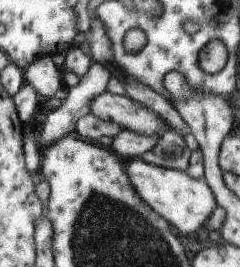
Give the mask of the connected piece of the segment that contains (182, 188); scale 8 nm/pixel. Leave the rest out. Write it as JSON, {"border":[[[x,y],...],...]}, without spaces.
{"border":[[[143,157],[125,161],[131,183],[149,207],[162,215],[181,235],[197,233],[208,223],[213,211],[219,206],[216,195],[205,179],[195,179],[189,172],[182,172],[146,162]]]}

